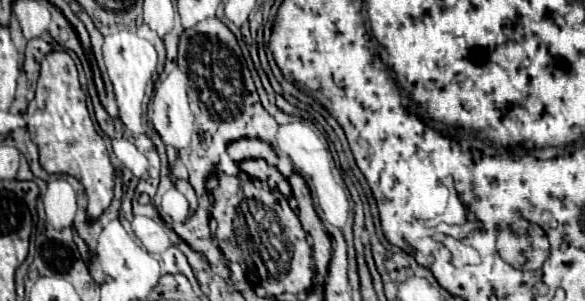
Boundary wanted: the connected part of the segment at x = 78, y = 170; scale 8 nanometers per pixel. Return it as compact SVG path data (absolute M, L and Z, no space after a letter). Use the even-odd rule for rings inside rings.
M52 52L42 60L36 96L28 104L28 132L40 150L40 166L48 174L68 174L80 180L88 196L88 220L96 220L112 202L114 166L104 138L96 132L82 92L76 64L66 52Z

